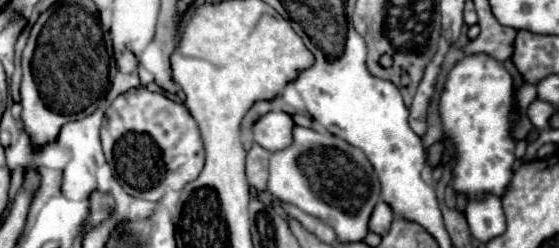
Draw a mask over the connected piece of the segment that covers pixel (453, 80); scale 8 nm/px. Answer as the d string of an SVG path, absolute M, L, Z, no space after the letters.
M467 54L463 56L447 74L447 82L443 86L439 98L439 118L445 136L453 142L457 158L453 166L453 190L463 194L467 200L481 200L487 194L503 196L505 188L511 184L513 178L513 164L515 164L515 140L511 136L509 116L513 112L513 78L505 70L501 62L497 62L489 54Z

